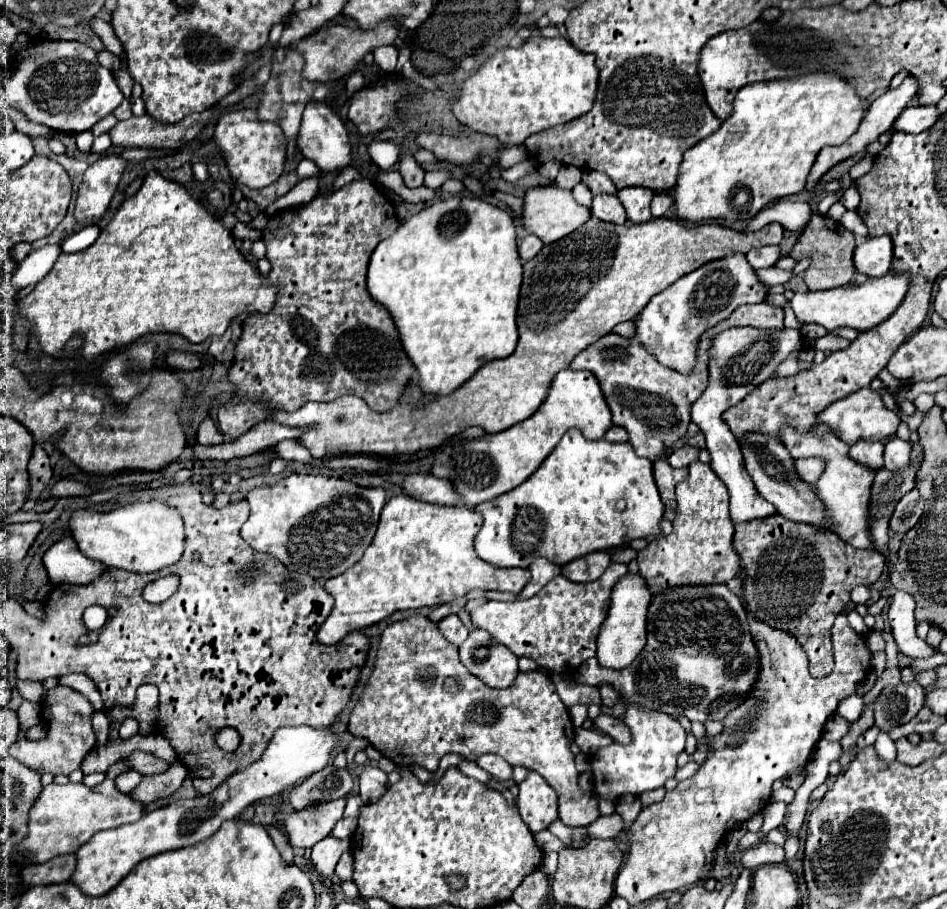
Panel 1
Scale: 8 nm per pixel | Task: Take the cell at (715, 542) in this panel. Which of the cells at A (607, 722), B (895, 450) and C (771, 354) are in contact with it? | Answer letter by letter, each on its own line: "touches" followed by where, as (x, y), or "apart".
A: apart
B: apart
C: touches (727, 491)

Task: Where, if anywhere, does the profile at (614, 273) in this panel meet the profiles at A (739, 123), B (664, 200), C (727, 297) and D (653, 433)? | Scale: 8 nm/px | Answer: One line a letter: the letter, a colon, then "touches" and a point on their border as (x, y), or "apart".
A: touches (690, 222)
B: touches (660, 216)
C: touches (685, 274)
D: touches (587, 346)

